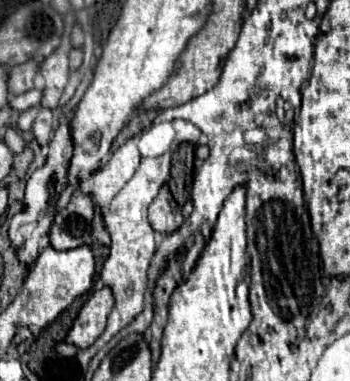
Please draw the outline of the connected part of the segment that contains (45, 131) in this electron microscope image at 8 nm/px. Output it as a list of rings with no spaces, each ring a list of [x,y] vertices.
[[[40,109],[34,125],[32,125],[32,133],[38,141],[38,145],[46,145],[52,133],[52,111],[50,109]]]

